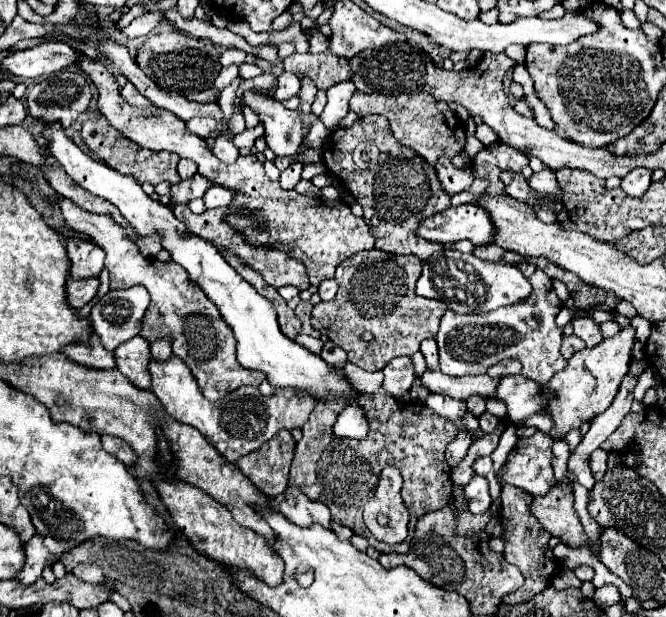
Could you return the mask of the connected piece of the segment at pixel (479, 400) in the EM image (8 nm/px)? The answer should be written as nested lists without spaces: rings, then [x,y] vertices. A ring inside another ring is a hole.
[[[471,396],[466,400],[468,412],[479,417],[486,411],[486,400],[480,396]]]

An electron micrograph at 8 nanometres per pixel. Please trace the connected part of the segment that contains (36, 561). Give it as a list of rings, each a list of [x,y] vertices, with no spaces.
[[[34,534],[34,538],[28,542],[26,546],[26,564],[22,566],[22,572],[18,572],[16,580],[20,584],[32,584],[40,578],[44,566],[50,562],[50,560],[56,560],[48,548],[42,544],[42,536],[40,534]]]

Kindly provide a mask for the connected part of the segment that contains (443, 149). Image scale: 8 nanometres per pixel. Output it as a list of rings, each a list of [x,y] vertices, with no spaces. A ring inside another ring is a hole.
[[[354,92],[348,106],[360,118],[364,118],[368,114],[384,114],[390,122],[390,132],[396,138],[400,138],[400,142],[404,146],[412,148],[420,158],[424,158],[430,166],[434,166],[440,156],[446,156],[448,160],[452,160],[454,156],[458,156],[462,152],[462,148],[466,144],[466,132],[464,132],[464,124],[460,122],[460,118],[448,108],[446,102],[438,102],[426,92],[396,94],[396,96],[394,94],[382,96],[382,94]],[[412,102],[414,102],[414,108],[408,108],[408,106],[412,106]]]

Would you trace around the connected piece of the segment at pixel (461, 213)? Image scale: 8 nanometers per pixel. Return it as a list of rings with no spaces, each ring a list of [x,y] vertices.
[[[476,204],[446,208],[422,220],[416,232],[420,238],[444,246],[458,240],[472,240],[476,246],[482,246],[494,238],[494,226],[488,212]]]

